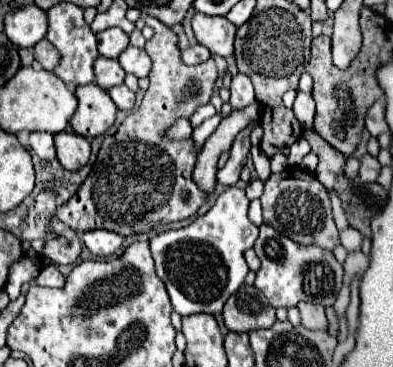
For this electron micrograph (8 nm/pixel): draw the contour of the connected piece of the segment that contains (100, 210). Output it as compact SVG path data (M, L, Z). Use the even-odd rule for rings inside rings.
M148 16L145 21L155 30L155 36L145 46L149 58L153 60L153 68L149 72L151 86L145 92L141 106L127 116L121 128L113 136L105 136L91 174L81 184L77 194L57 210L57 218L75 232L97 228L111 230L121 236L149 232L157 224L169 224L193 216L209 198L193 180L193 168L199 154L193 138L171 142L163 140L161 134L179 116L189 118L199 104L209 102L217 80L215 62L210 57L203 64L187 66L181 60L179 36L156 18ZM191 82L197 82L199 86L195 96L187 94ZM181 190L191 190L191 200L181 200Z

